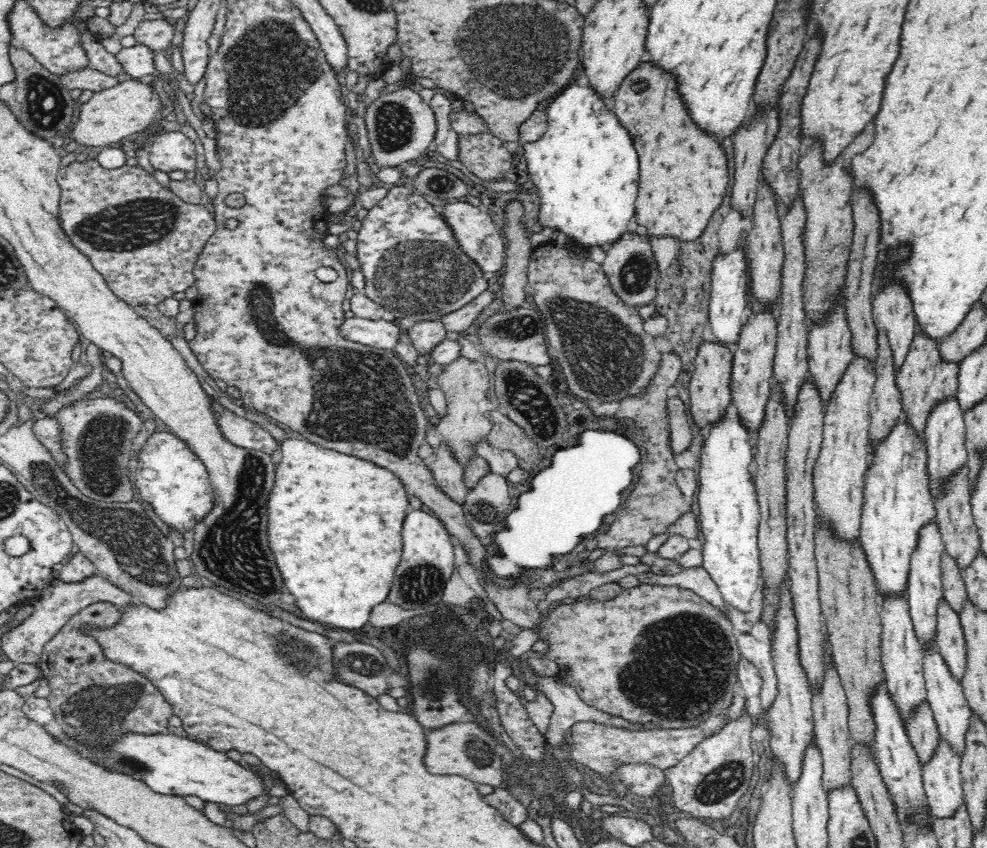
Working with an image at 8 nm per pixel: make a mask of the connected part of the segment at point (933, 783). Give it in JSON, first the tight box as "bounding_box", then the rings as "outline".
{"bounding_box":[923,740,963,819],"outline":[[[941,740],[932,764],[923,769],[923,787],[931,806],[930,812],[936,819],[956,818],[963,805],[960,766],[961,758]]]}

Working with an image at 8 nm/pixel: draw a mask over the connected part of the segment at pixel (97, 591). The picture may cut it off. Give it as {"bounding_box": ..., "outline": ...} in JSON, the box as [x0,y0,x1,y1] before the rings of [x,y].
{"bounding_box":[1,572,131,664],"outline":[[[98,572],[84,578],[84,580],[76,580],[76,582],[66,582],[55,576],[53,581],[44,590],[41,590],[39,596],[33,599],[32,602],[35,607],[33,613],[17,627],[10,631],[3,631],[1,648],[5,652],[6,658],[14,661],[15,664],[21,662],[37,664],[45,644],[49,643],[75,614],[91,604],[110,603],[120,608],[130,604],[131,601],[130,595],[125,590]]]}

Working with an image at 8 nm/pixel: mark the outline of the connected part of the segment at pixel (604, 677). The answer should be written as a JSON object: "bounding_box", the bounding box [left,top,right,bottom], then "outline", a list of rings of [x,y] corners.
{"bounding_box":[488,584,740,729],"outline":[[[639,584],[638,586],[622,589],[616,593],[616,596],[608,598],[608,600],[592,600],[588,598],[576,600],[575,603],[557,605],[553,610],[547,610],[546,616],[540,615],[535,602],[530,602],[528,596],[528,588],[524,586],[514,586],[510,590],[502,588],[494,588],[490,586],[488,590],[490,600],[498,606],[501,616],[510,620],[512,624],[520,626],[524,630],[536,631],[536,640],[544,640],[548,644],[548,648],[544,650],[544,656],[556,663],[558,667],[555,678],[562,681],[566,686],[574,688],[575,692],[582,698],[582,701],[600,708],[604,712],[612,715],[622,716],[634,722],[654,722],[662,729],[689,728],[700,725],[704,720],[712,716],[717,716],[721,711],[732,705],[733,689],[737,681],[737,669],[735,664],[740,659],[737,646],[737,633],[733,624],[716,608],[714,608],[706,600],[700,596],[682,588],[660,585]]]}

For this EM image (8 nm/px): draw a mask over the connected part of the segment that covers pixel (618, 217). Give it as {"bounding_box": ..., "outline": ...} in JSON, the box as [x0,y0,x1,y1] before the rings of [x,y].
{"bounding_box":[521,85,638,250],"outline":[[[570,85],[547,108],[548,128],[540,140],[521,143],[526,157],[527,175],[536,189],[537,218],[543,230],[554,230],[568,238],[578,250],[606,248],[618,242],[626,234],[626,222],[634,216],[634,200],[638,194],[638,156],[624,134],[624,127],[611,112],[610,107],[600,101],[592,87]]]}

